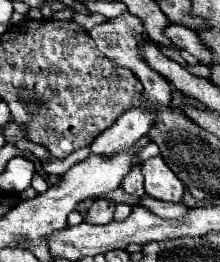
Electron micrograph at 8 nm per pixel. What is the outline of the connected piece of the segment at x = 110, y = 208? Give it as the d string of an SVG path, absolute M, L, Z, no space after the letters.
M97 197L89 209L87 215L87 223L95 223L95 225L105 225L113 221L113 211L115 211L115 203L111 199L105 197Z

